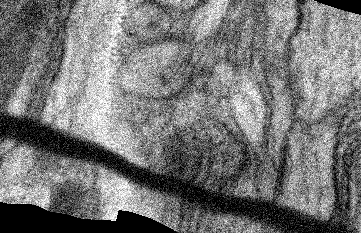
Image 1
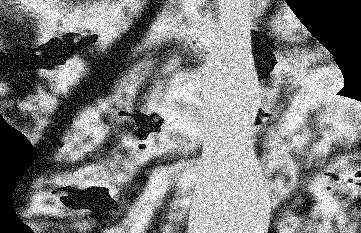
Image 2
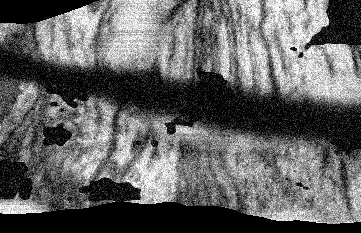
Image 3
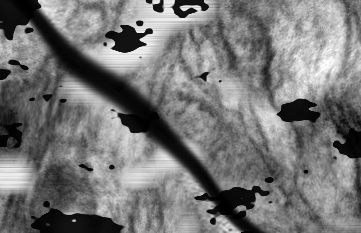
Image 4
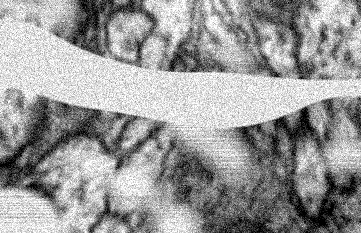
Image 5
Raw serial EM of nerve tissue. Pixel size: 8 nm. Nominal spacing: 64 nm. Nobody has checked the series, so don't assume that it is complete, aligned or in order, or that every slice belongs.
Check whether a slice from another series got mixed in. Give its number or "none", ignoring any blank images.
2

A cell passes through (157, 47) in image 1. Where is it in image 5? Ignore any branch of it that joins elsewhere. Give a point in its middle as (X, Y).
(128, 27)

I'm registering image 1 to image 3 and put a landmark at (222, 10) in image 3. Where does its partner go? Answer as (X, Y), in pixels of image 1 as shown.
(252, 12)

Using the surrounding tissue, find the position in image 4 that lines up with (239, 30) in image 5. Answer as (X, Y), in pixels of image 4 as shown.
(214, 55)

